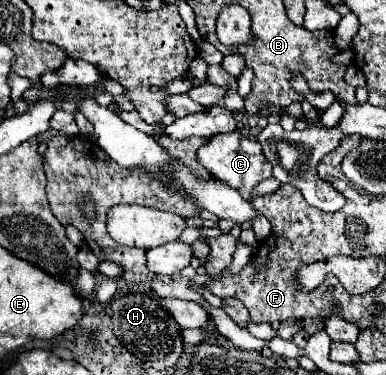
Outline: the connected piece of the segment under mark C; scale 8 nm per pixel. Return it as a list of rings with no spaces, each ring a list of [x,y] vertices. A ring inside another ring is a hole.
[[[238,131],[234,133],[226,133],[226,135],[214,135],[206,145],[202,145],[198,149],[198,161],[210,169],[210,173],[222,181],[228,183],[230,187],[238,189],[240,195],[244,195],[246,199],[252,195],[252,189],[264,181],[272,177],[272,167],[268,163],[268,159],[262,153],[262,145],[258,141],[252,141],[244,135],[240,135]]]

